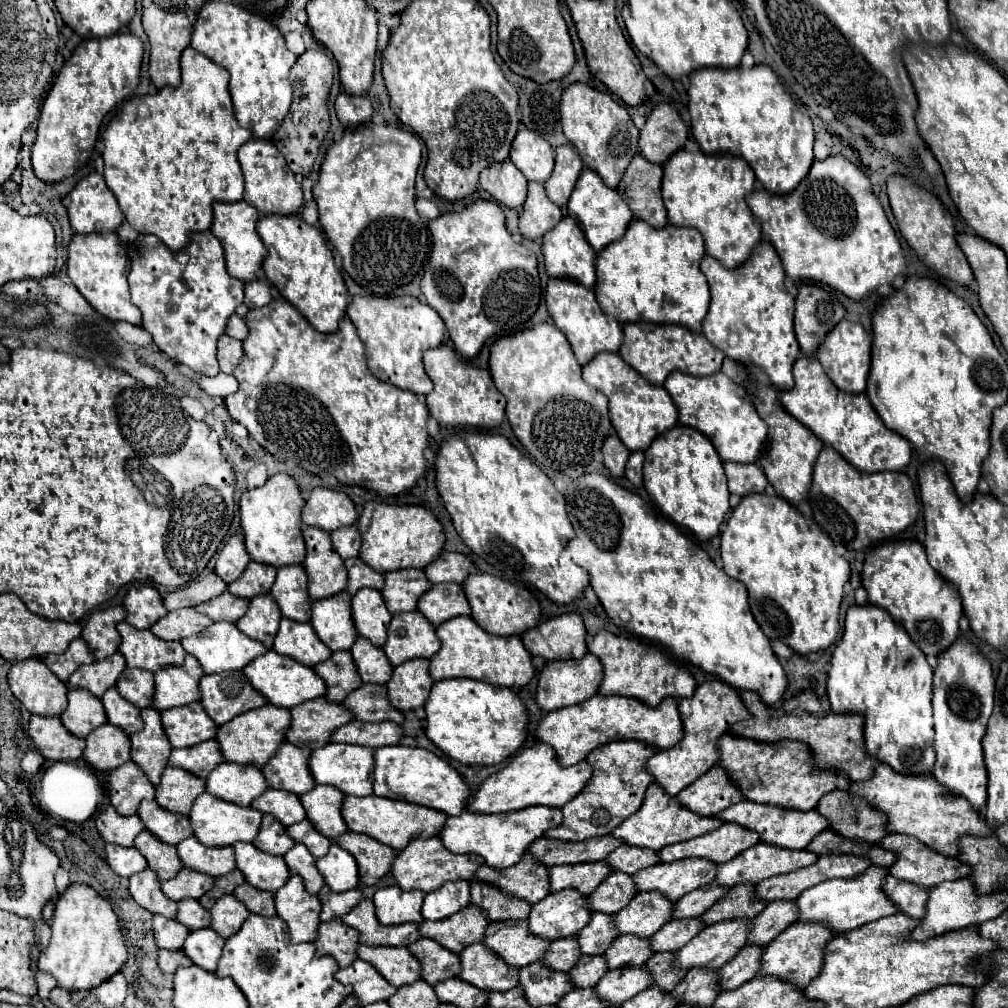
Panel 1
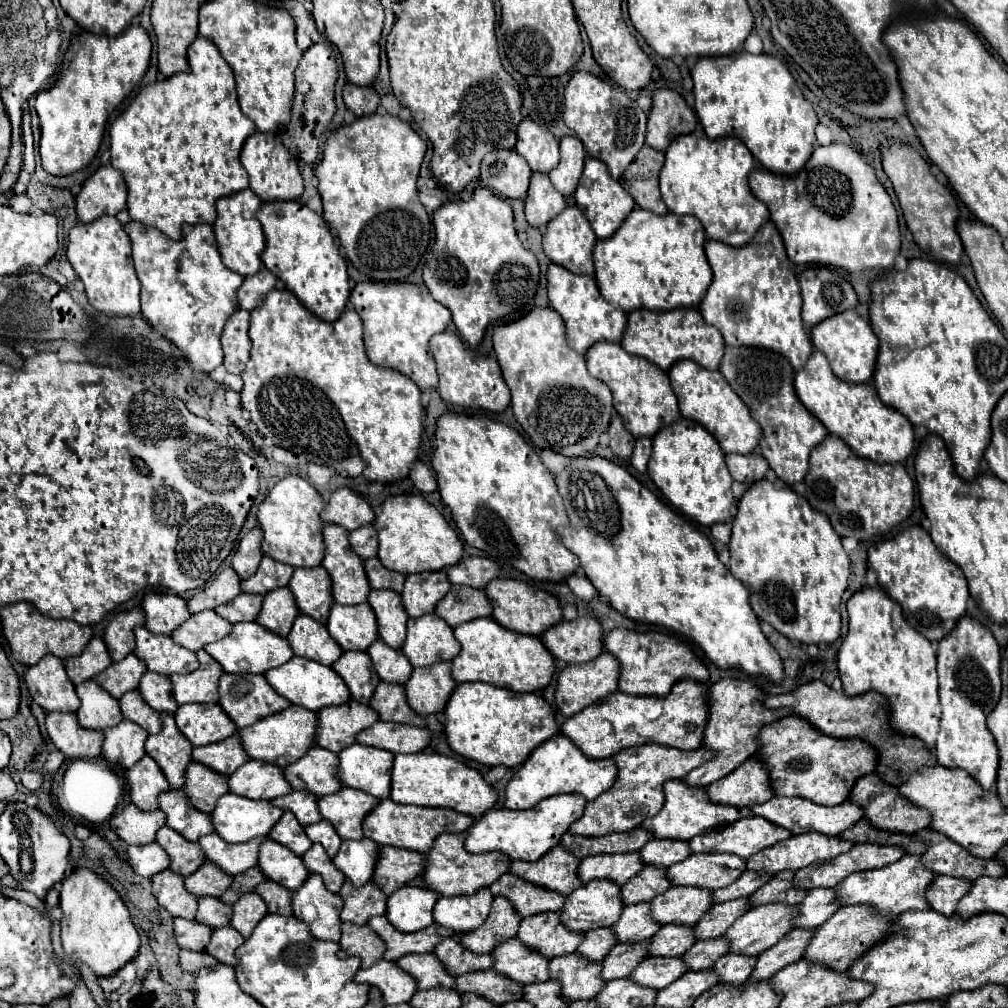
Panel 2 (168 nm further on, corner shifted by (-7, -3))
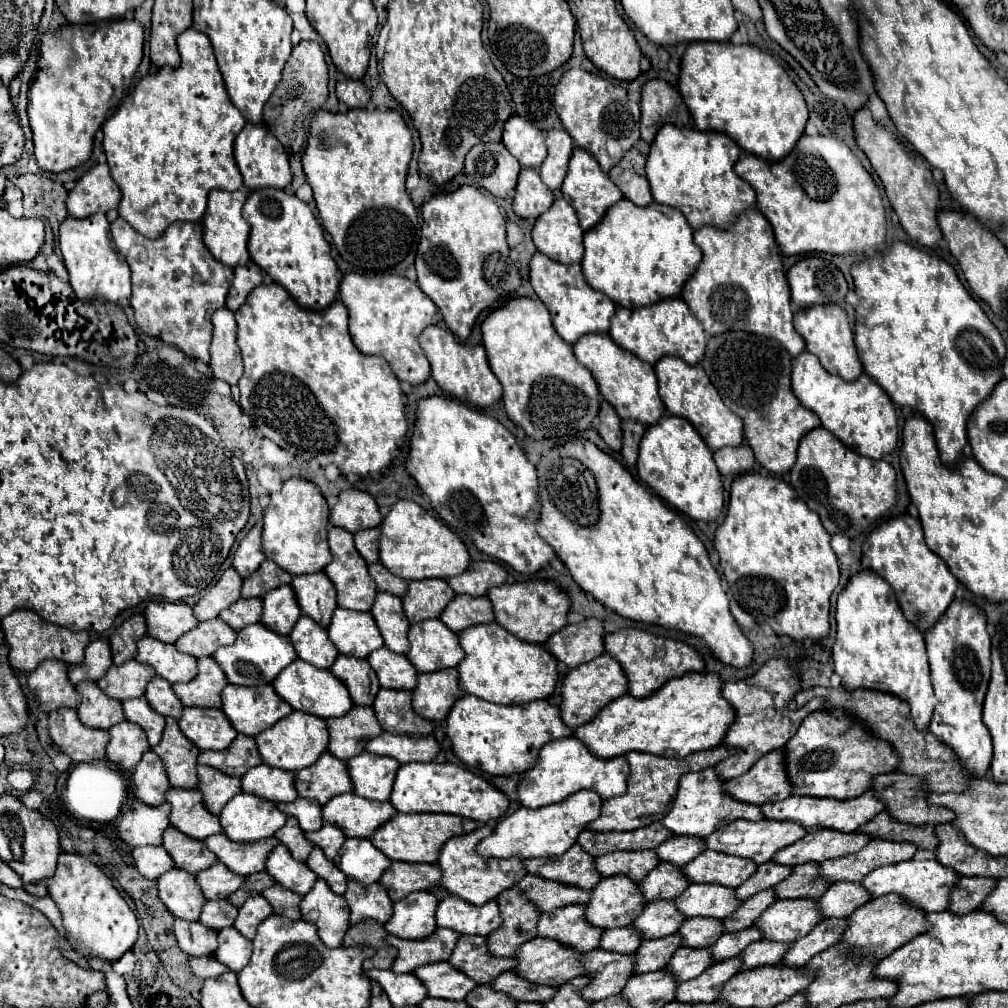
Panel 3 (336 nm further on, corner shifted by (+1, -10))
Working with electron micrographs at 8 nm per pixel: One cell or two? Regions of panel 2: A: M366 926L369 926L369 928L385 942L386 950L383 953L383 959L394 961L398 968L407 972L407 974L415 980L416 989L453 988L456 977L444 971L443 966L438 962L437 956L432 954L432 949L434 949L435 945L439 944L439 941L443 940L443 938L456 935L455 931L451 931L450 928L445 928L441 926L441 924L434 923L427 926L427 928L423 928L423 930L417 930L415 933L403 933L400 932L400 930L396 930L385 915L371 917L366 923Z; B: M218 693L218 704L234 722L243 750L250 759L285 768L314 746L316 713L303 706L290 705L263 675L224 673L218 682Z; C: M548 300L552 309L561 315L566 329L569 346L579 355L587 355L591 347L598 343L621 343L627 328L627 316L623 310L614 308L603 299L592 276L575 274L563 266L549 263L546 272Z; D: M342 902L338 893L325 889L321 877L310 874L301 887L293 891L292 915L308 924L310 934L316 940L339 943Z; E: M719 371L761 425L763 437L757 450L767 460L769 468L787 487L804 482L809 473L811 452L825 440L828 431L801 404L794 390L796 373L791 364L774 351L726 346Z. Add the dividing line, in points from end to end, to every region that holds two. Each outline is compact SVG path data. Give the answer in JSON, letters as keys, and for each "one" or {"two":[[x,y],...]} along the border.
{"A":{"two":[[431,953],[411,952],[394,961]]},"B":{"two":[[289,705],[263,717],[238,729]]},"C":"one","D":"one","E":"one"}

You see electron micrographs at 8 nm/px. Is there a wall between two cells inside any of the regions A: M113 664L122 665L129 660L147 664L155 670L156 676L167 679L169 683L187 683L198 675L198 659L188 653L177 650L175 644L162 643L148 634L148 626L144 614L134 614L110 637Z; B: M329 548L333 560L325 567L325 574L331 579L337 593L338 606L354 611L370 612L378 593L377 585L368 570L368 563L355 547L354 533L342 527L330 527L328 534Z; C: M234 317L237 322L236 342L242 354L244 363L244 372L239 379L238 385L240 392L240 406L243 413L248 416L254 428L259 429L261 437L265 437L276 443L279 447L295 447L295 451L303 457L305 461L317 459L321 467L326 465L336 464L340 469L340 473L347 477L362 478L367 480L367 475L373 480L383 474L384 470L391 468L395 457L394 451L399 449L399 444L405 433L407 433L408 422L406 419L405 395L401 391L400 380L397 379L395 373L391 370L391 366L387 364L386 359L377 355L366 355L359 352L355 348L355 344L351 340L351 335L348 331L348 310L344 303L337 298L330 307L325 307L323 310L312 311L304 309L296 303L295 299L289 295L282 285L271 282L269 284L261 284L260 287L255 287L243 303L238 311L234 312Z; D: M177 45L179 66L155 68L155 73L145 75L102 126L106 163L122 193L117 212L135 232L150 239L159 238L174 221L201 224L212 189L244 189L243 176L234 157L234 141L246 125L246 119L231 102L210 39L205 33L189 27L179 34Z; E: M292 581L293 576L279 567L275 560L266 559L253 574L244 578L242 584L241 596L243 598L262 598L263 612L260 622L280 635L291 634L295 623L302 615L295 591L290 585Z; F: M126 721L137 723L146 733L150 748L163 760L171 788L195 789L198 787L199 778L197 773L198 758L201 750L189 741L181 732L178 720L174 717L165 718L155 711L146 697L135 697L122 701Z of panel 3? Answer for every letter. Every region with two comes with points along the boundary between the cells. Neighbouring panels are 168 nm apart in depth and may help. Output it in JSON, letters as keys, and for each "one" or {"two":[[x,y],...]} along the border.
{"A":{"two":[[148,634],[145,634],[136,643],[136,659]]},"B":"one","C":"one","D":"one","E":{"two":[[289,584],[285,583],[277,586],[261,597]]},"F":{"two":[[166,718],[159,742],[151,747]]}}

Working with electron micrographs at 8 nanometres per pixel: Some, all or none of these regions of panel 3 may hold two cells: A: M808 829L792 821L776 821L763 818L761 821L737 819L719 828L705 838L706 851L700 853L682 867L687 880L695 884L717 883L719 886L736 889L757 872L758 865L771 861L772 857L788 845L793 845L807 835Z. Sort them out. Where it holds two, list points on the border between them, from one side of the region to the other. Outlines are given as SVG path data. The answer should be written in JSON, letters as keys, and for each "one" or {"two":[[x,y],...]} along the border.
{"A":{"two":[[707,849],[747,856],[757,865]]}}

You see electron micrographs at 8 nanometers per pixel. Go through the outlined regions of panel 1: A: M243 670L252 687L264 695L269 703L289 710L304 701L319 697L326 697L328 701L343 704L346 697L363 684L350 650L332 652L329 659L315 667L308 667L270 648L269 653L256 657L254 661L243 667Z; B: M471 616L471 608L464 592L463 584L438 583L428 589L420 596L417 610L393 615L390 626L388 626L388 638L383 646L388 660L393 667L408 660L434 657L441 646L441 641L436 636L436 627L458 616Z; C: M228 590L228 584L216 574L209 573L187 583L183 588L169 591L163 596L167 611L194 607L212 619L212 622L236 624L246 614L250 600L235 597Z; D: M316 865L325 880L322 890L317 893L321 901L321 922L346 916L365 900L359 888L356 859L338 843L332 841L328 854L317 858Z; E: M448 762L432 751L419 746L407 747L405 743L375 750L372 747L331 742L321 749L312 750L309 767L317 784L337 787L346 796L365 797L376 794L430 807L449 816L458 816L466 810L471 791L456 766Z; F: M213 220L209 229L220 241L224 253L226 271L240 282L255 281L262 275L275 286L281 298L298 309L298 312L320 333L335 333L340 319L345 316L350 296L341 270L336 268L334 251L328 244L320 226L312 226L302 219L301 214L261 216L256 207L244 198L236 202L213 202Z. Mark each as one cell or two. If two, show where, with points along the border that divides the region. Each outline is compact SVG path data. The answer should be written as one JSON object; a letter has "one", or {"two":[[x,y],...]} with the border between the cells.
{"A":{"two":[[313,667],[325,683],[325,696]]},"B":{"two":[[416,610],[426,618],[436,626]]},"C":{"two":[[226,589],[214,598],[201,602],[195,608]]},"D":{"two":[[325,885],[336,892],[349,888],[358,888]]},"E":{"two":[[375,750],[372,756],[373,793]]},"F":{"two":[[260,215],[257,219],[256,229],[266,249],[261,262],[262,274]]}}

